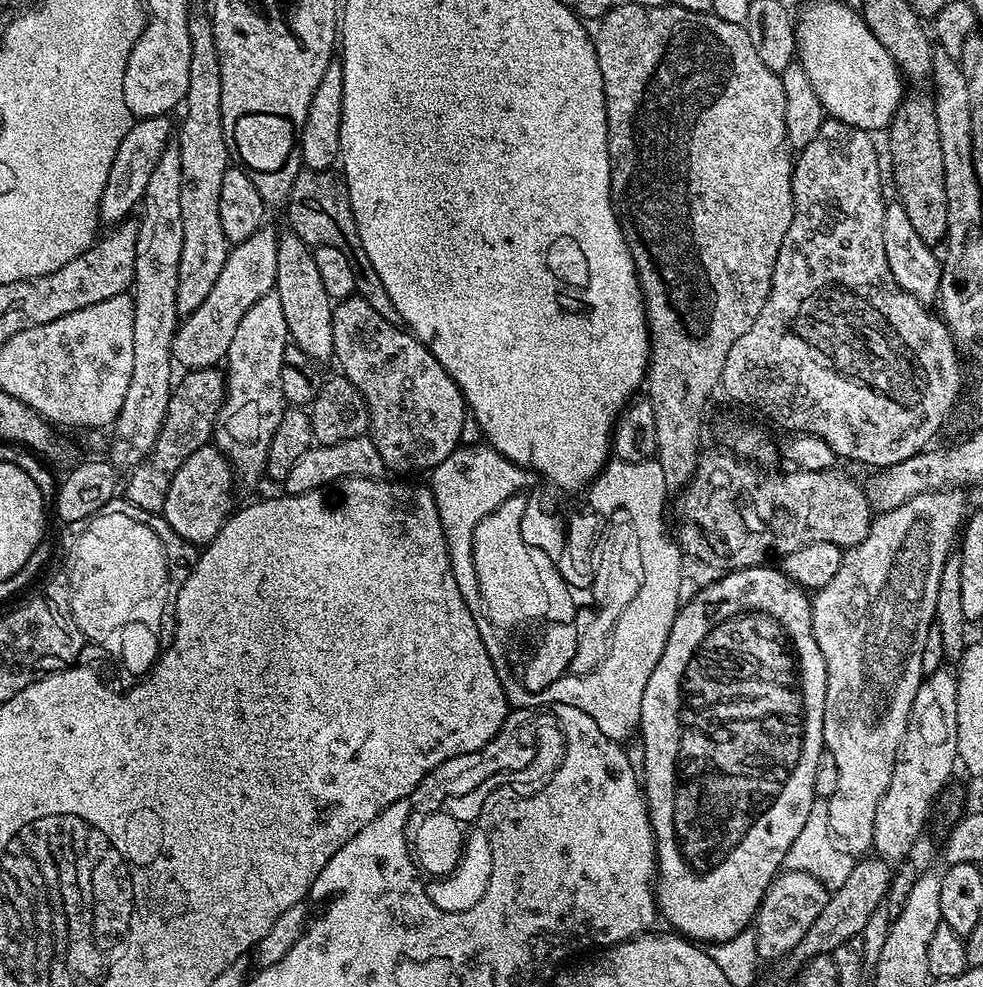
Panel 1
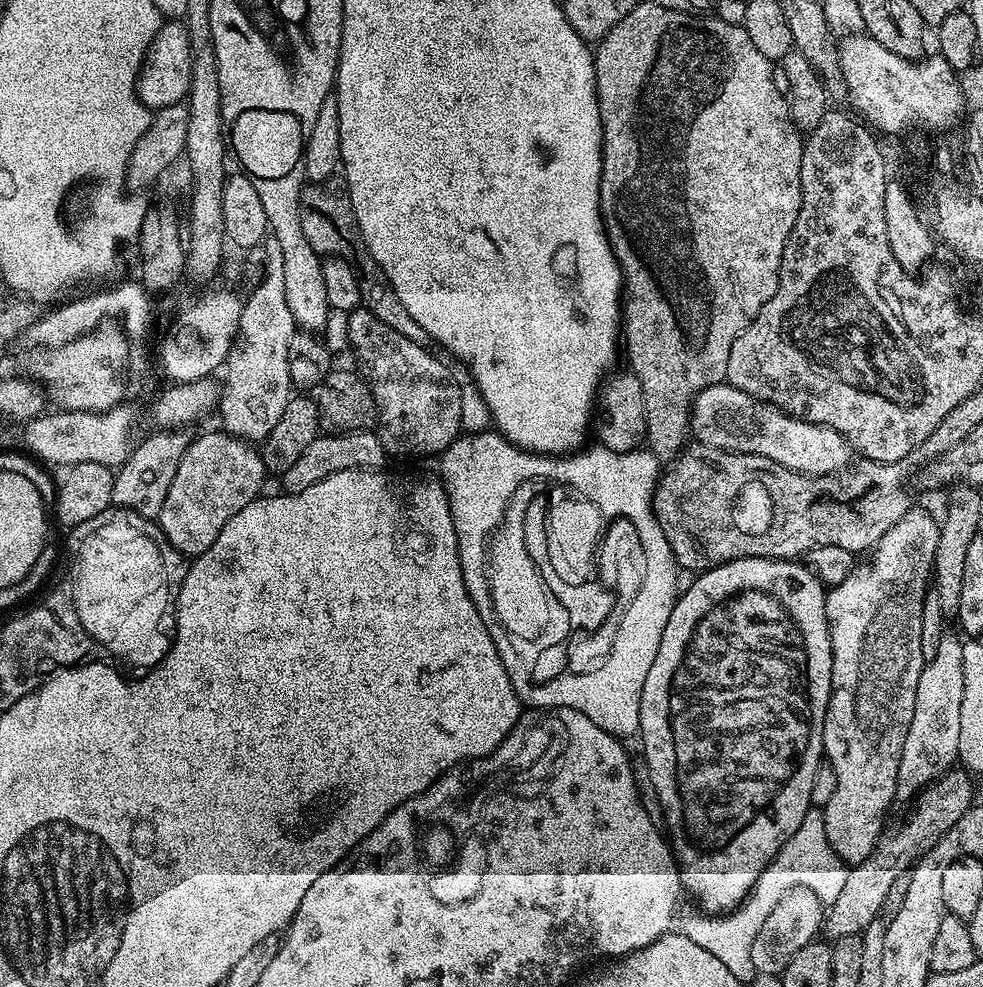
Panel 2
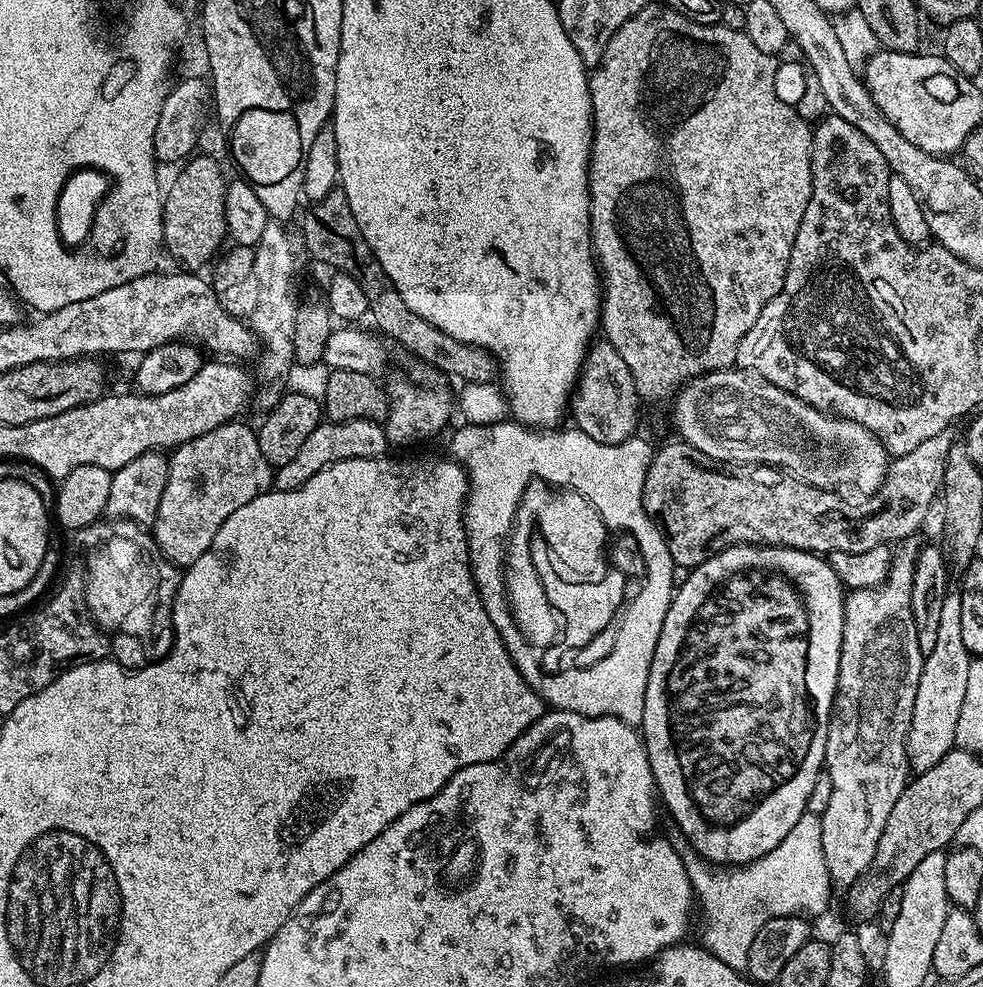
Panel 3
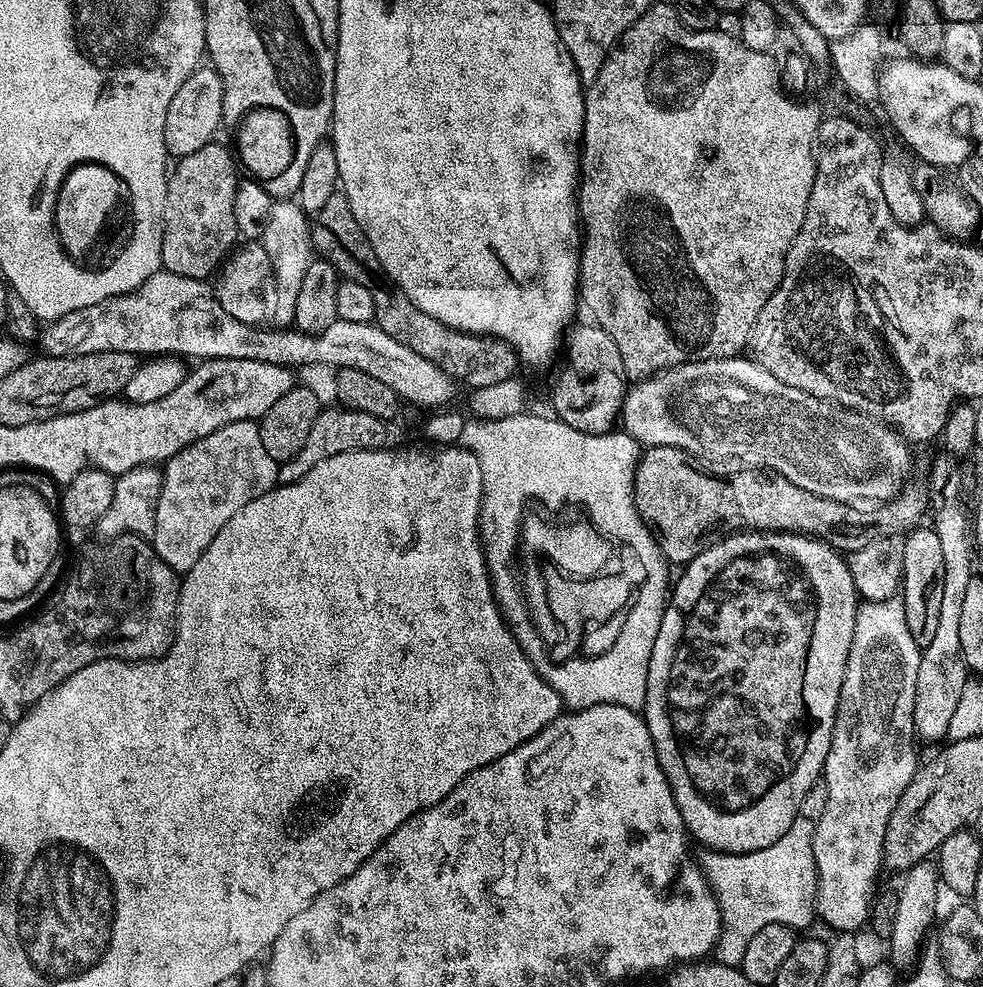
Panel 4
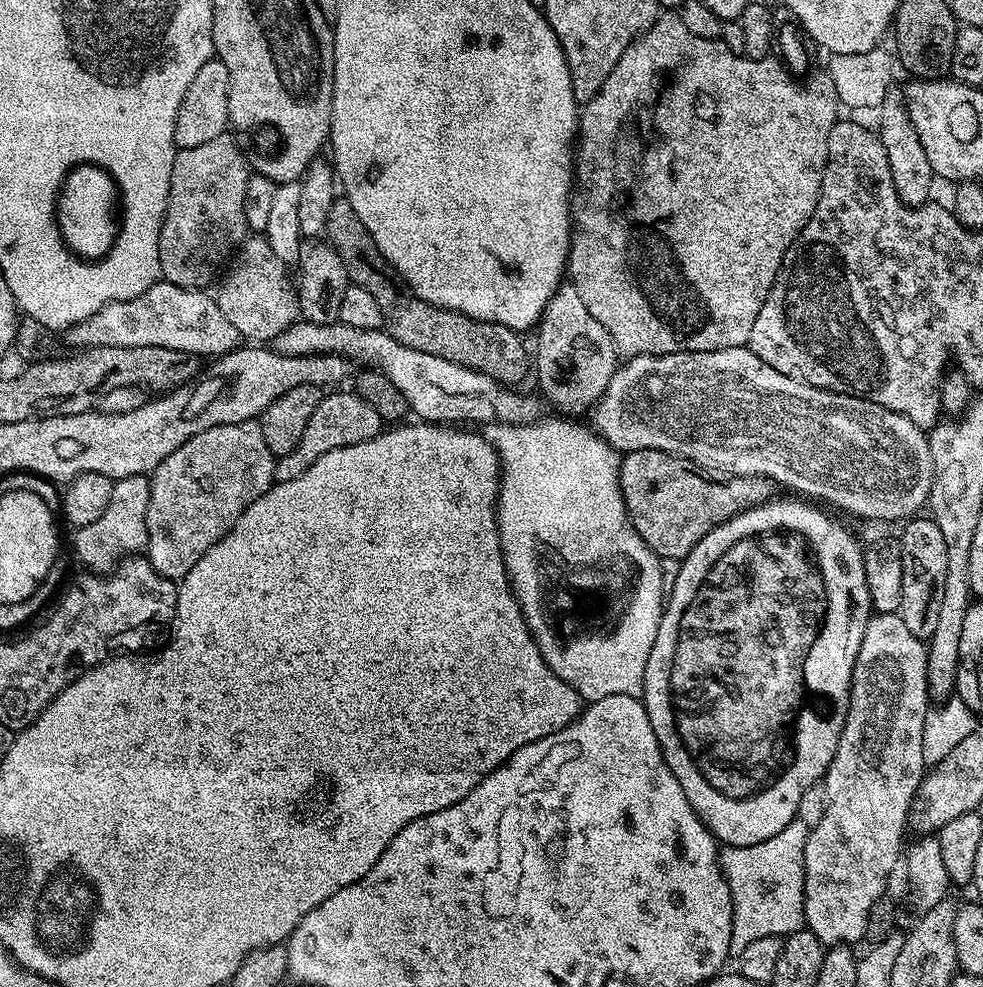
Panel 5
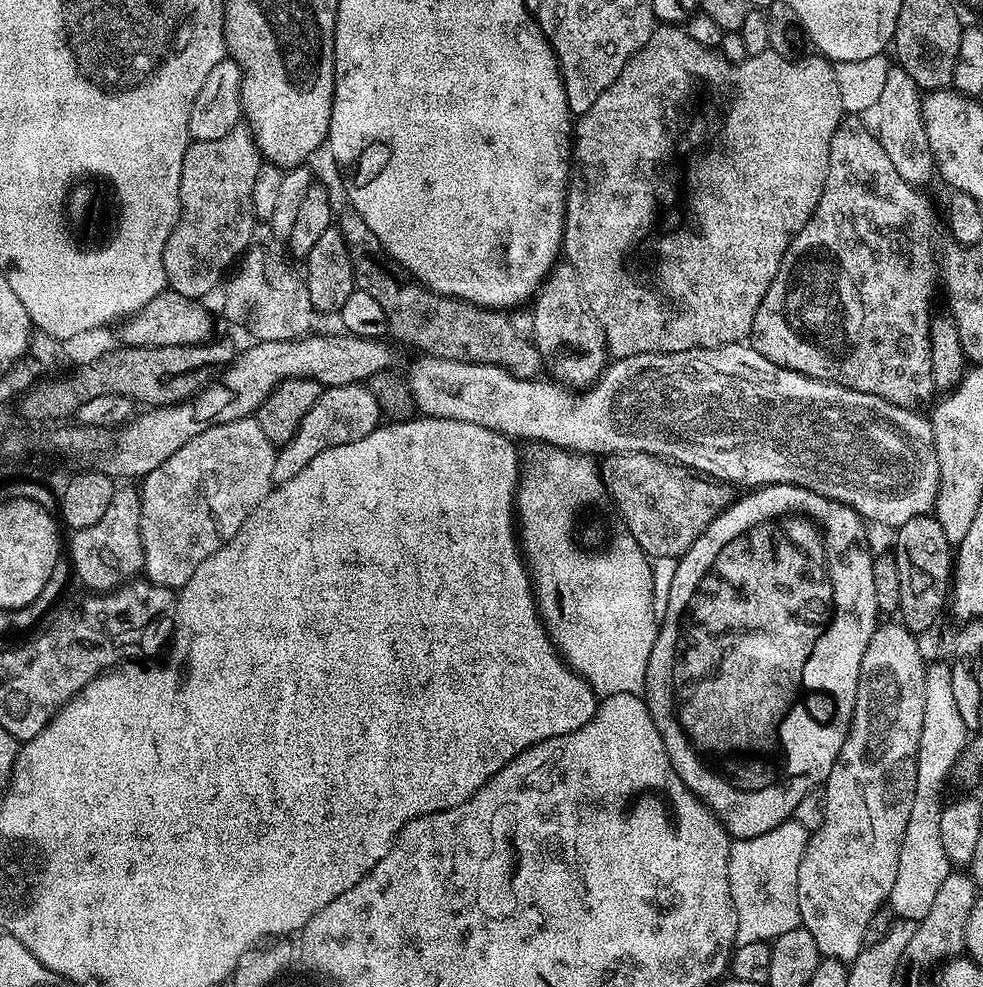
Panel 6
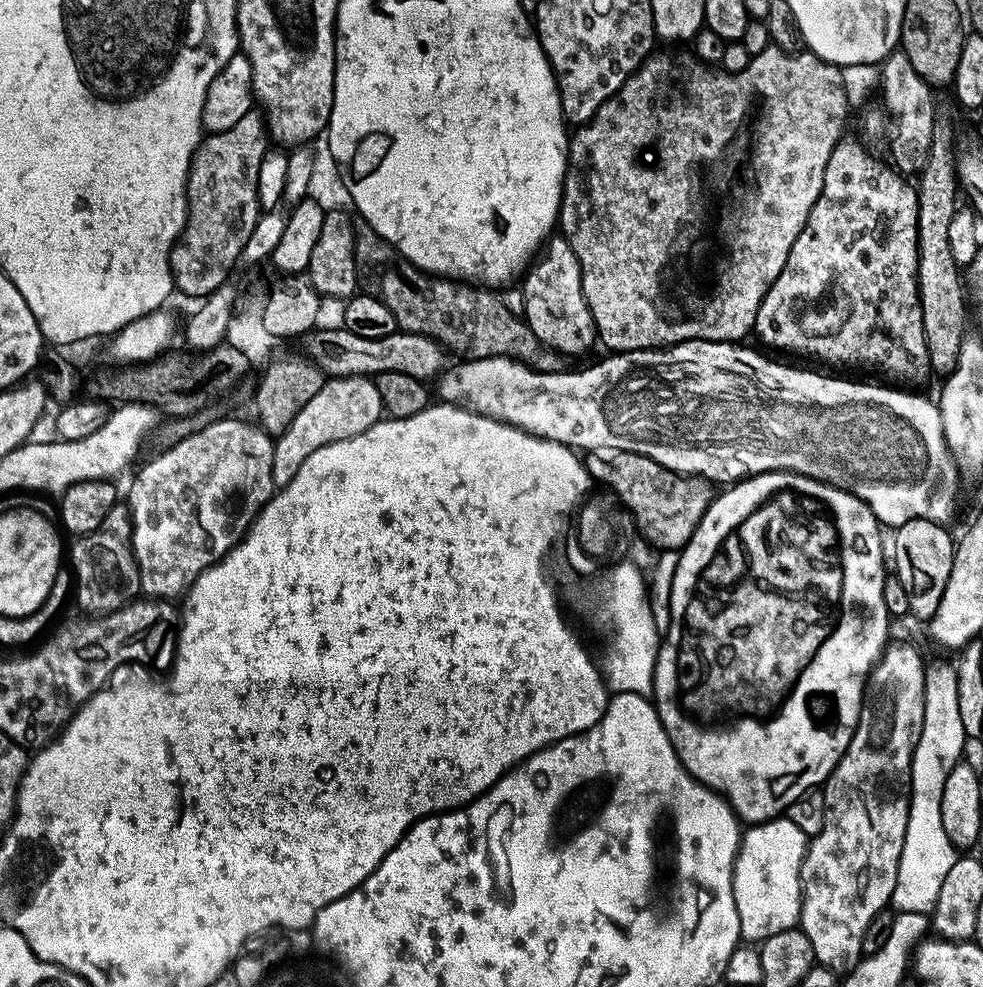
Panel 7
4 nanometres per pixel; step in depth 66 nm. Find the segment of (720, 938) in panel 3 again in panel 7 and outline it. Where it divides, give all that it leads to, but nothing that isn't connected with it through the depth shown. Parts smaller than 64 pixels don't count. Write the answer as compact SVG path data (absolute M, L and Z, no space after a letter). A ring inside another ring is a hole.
M787 818L767 820L743 833L732 867L734 902L738 906L740 938L744 942L763 942L800 922L802 890L800 871L810 837L802 834Z

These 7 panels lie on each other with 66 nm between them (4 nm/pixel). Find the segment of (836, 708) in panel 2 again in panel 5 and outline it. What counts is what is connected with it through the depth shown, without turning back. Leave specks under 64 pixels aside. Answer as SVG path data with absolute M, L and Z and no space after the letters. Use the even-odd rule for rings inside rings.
M882 612L873 615L868 621L865 633L862 634L862 646L858 650L858 658L854 662L848 713L842 726L838 750L834 754L822 781L826 786L826 814L822 814L822 822L818 822L818 826L810 829L804 851L804 923L807 931L813 932L820 939L820 943L825 946L833 944L856 946L856 943L861 943L864 940L866 918L870 918L870 906L874 906L874 902L878 902L878 898L889 891L888 879L891 878L896 863L899 860L901 863L902 849L906 844L904 828L906 832L906 827L909 825L908 811L912 808L912 799L916 796L920 781L926 775L926 765L922 758L922 730L930 711L928 703L930 703L928 695L928 650L925 641L914 638L914 634L910 634L910 629L906 626L906 622L902 622L899 614Z

